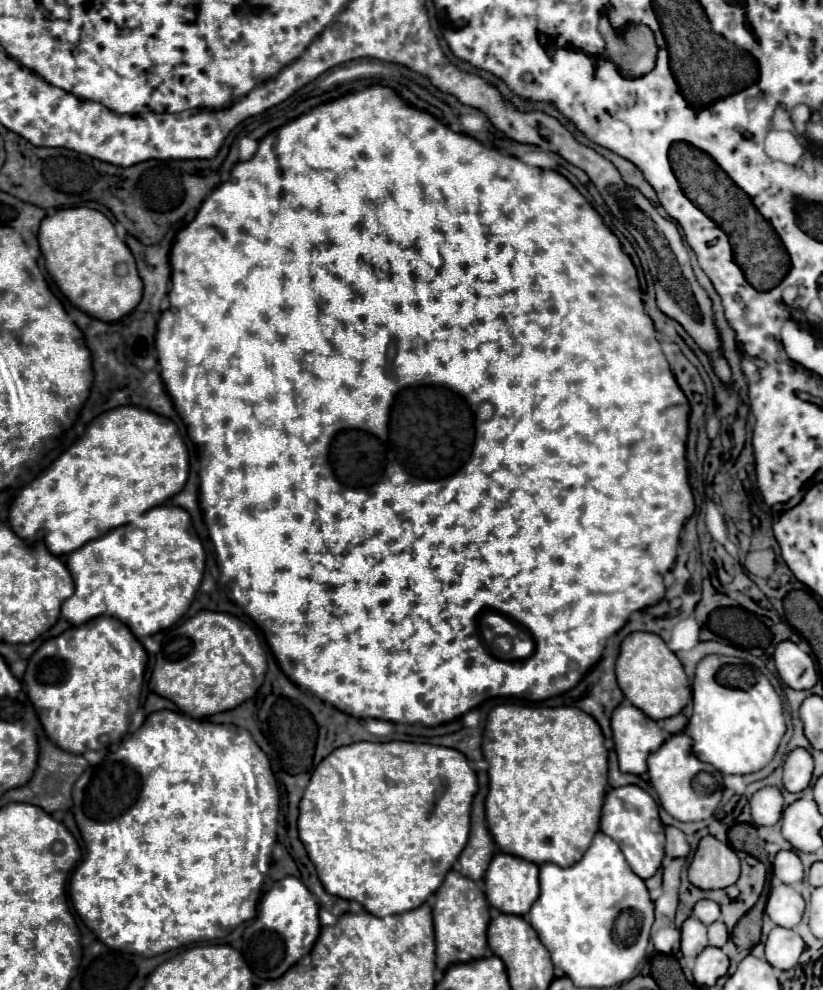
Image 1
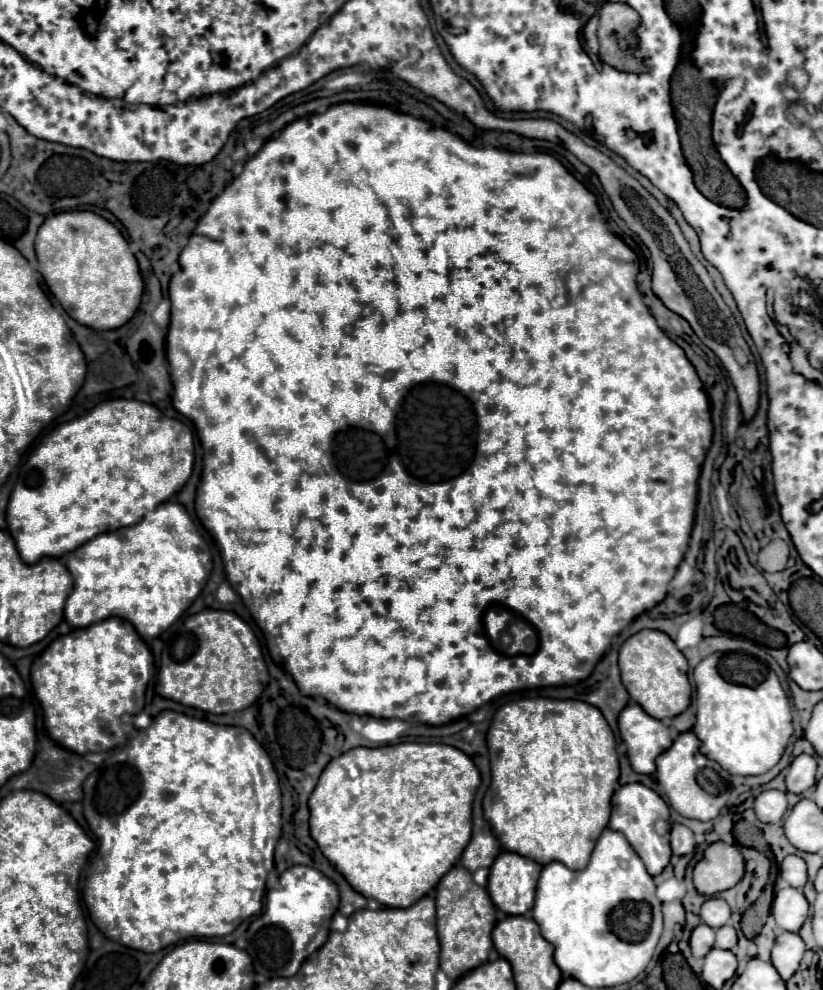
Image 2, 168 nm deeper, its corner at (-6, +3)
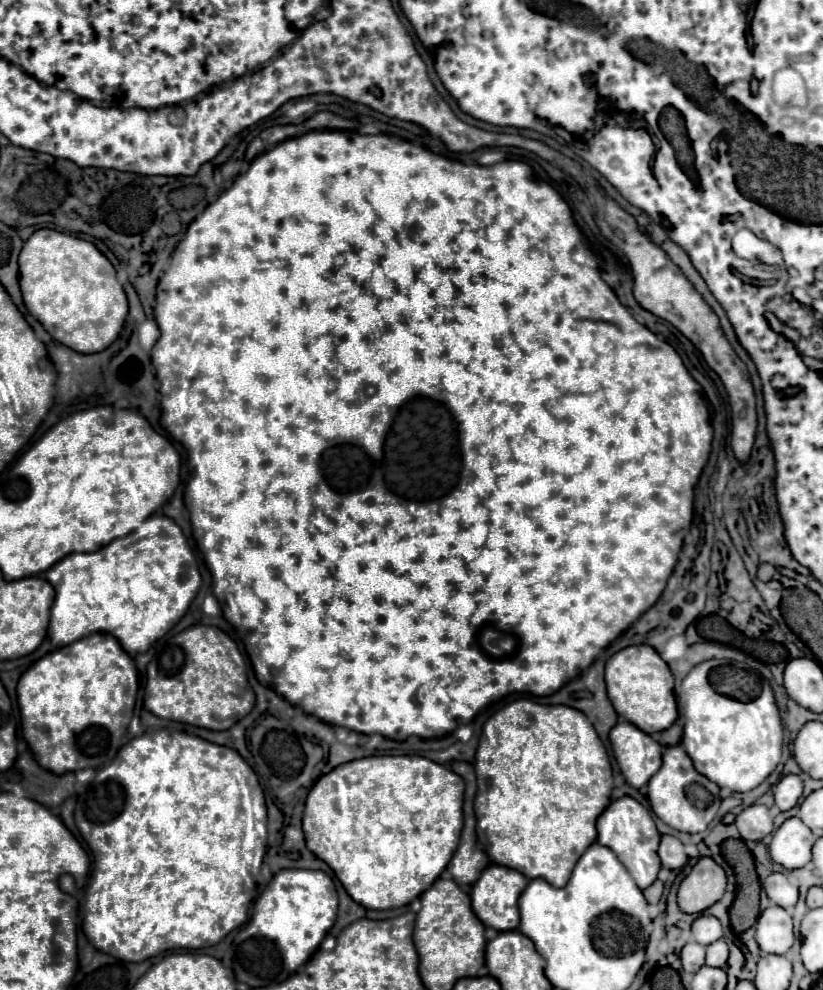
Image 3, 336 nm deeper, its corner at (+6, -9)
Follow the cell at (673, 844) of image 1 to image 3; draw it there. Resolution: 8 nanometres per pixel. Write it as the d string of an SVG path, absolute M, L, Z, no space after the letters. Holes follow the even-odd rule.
M663 835L659 845L659 857L661 865L665 869L679 869L687 863L687 855L683 851L683 843L673 835Z

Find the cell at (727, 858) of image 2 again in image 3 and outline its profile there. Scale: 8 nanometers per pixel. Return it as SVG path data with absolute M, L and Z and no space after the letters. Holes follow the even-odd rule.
M701 857L691 873L681 881L677 903L683 913L701 913L717 903L725 893L725 871L711 859Z

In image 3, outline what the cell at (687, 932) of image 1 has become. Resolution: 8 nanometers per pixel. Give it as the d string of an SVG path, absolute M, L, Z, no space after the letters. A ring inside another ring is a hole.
M691 941L681 951L681 963L685 973L697 973L705 965L705 947Z

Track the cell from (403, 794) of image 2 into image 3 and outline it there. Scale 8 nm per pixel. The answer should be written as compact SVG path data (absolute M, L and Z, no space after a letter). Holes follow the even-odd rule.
M375 755L345 763L323 775L309 791L303 833L307 847L339 877L347 893L367 909L395 909L411 903L447 867L463 827L463 779L447 767L415 755Z

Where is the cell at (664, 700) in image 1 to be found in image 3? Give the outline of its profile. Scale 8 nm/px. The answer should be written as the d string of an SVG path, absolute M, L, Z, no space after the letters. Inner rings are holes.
M633 645L615 653L605 665L607 695L615 711L645 733L657 733L671 727L677 719L677 701L673 695L673 675L659 653L649 645Z

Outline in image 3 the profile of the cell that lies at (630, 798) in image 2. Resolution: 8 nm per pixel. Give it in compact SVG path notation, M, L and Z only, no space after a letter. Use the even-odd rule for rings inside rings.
M621 797L611 801L611 805L597 819L597 831L599 831L597 841L609 847L619 857L619 861L627 867L629 875L635 879L639 889L647 889L657 879L657 873L661 869L661 861L657 855L661 835L649 811L639 801L635 801L633 797Z

